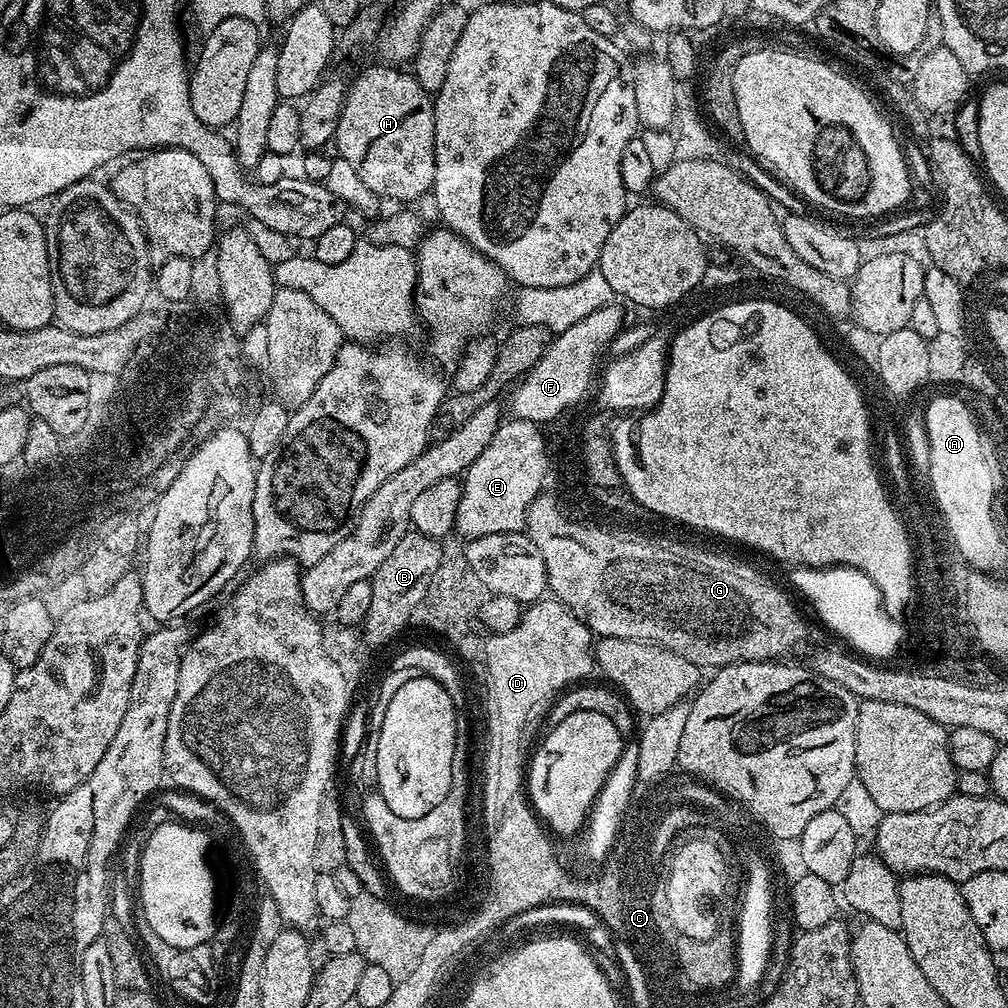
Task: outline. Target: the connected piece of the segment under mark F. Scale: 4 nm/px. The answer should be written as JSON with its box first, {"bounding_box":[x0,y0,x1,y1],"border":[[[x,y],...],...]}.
{"bounding_box":[511,303,624,425],"border":[[[615,303],[602,306],[594,310],[594,314],[586,314],[582,322],[574,322],[570,330],[562,330],[551,337],[541,360],[511,389],[511,415],[515,419],[547,425],[547,420],[558,419],[567,408],[574,407],[587,394],[588,387],[592,384],[592,375],[595,372],[595,376],[597,375],[596,363],[599,362],[604,347],[620,336],[620,327],[624,324],[624,312],[616,307]]]}

